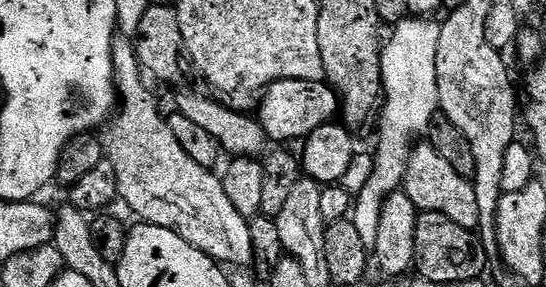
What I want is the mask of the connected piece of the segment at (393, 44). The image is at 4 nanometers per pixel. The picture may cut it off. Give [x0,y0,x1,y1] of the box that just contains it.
[352,17,441,227]

